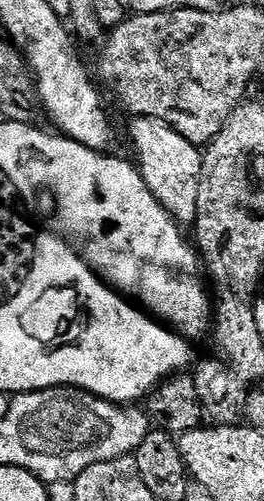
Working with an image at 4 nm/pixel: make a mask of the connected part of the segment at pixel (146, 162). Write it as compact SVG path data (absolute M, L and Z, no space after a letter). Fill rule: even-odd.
M134 118L131 123L130 136L134 140L134 150L138 153L136 165L152 196L156 196L179 226L193 227L194 221L198 219L200 204L202 150L159 118Z

